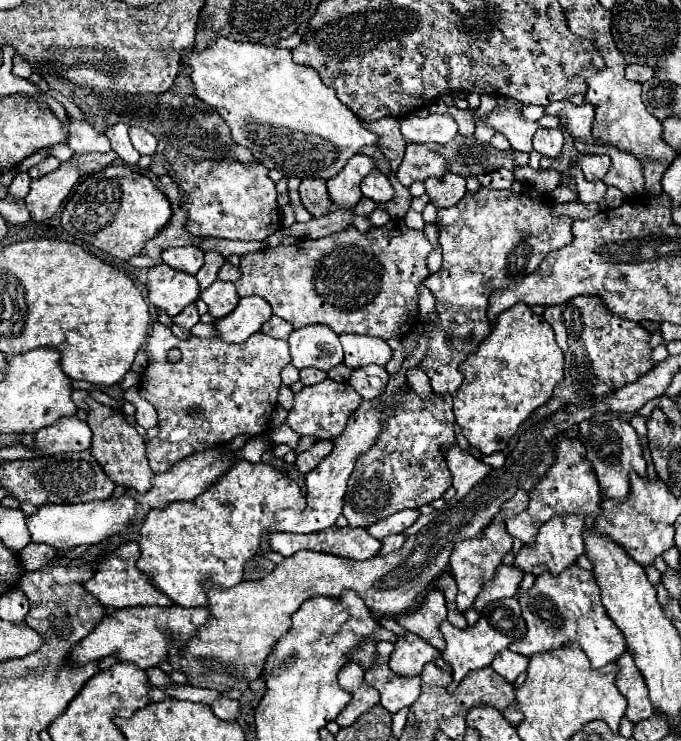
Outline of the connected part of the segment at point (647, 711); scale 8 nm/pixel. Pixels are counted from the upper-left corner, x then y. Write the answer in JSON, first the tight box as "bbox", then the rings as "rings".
{"bbox":[616,652,654,724],"rings":[[[626,652],[626,656],[620,656],[620,660],[618,660],[616,688],[628,700],[626,718],[630,722],[636,724],[640,720],[648,720],[650,716],[654,716],[652,704],[648,700],[648,688],[644,684],[644,678],[628,652]]]}

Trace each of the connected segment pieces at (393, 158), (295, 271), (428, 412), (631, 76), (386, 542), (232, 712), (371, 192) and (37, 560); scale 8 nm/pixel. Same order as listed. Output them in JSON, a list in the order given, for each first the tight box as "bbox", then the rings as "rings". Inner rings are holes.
[{"bbox":[366,118,406,172],"rings":[[[382,118],[372,124],[366,124],[366,128],[380,136],[378,146],[384,152],[384,156],[390,160],[390,168],[396,172],[402,158],[404,158],[404,150],[406,150],[406,140],[400,132],[398,120],[396,118]]]},{"bbox":[234,218,432,340],"rings":[[[392,218],[388,224],[394,224],[394,226],[382,226],[382,228],[372,228],[370,232],[358,232],[354,226],[348,226],[346,230],[338,232],[338,234],[330,234],[326,238],[318,238],[318,240],[312,240],[312,238],[306,238],[306,240],[298,240],[294,246],[276,246],[272,250],[260,250],[260,252],[250,252],[250,254],[244,254],[240,258],[240,272],[242,276],[234,282],[236,286],[236,292],[240,296],[262,296],[264,300],[268,300],[268,304],[272,306],[274,314],[280,316],[282,320],[290,322],[294,328],[304,328],[304,326],[310,326],[310,324],[324,324],[328,328],[332,328],[336,334],[366,334],[366,336],[378,336],[382,340],[390,340],[390,338],[404,338],[410,328],[412,328],[412,316],[418,316],[418,288],[416,284],[422,282],[430,272],[426,268],[426,256],[432,252],[432,244],[424,238],[424,232],[418,232],[418,230],[410,230],[404,220],[400,218]]]},{"bbox":[342,388,456,528],"rings":[[[412,388],[404,390],[402,396],[384,414],[382,432],[370,450],[358,456],[350,474],[342,514],[354,528],[368,528],[400,510],[432,504],[452,486],[452,474],[444,460],[444,452],[456,446],[452,396],[432,394],[424,400]]]},{"bbox":[626,64,654,84],"rings":[[[630,64],[630,66],[626,66],[626,78],[628,78],[628,80],[634,80],[634,82],[644,84],[644,82],[648,82],[652,76],[654,76],[654,72],[652,72],[652,68],[648,68],[648,66],[642,66],[642,64]]]},{"bbox":[380,534,406,554],"rings":[[[394,534],[394,536],[384,538],[384,540],[382,540],[382,550],[380,550],[380,554],[388,554],[388,552],[392,552],[392,550],[398,550],[398,548],[404,544],[404,540],[406,540],[404,534]]]},{"bbox":[210,696,240,720],"rings":[[[220,696],[218,700],[214,700],[214,704],[210,706],[212,712],[220,718],[220,720],[238,720],[240,716],[240,706],[236,700],[228,700],[224,696]]]},{"bbox":[362,168,394,204],"rings":[[[374,168],[364,180],[362,180],[362,194],[370,200],[374,200],[376,204],[384,204],[394,196],[394,190],[390,186],[390,180],[378,170]]]},{"bbox":[18,542,56,571],"rings":[[[32,542],[18,553],[25,571],[40,570],[54,556],[56,556],[54,548],[48,548],[46,544],[32,544]]]}]

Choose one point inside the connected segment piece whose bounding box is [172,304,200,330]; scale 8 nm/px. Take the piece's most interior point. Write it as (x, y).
(189, 317)

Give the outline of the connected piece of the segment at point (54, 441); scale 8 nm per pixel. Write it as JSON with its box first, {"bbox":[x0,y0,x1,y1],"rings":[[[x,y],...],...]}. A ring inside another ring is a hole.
{"bbox":[34,416,92,454],"rings":[[[76,416],[60,418],[56,424],[40,428],[36,432],[34,448],[44,454],[62,454],[62,452],[80,452],[88,450],[92,432],[88,424]]]}

